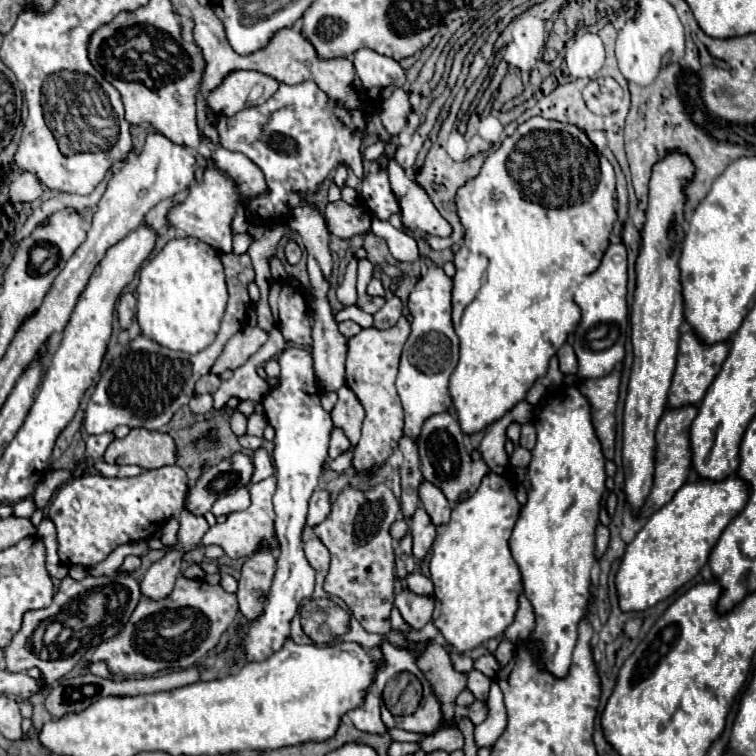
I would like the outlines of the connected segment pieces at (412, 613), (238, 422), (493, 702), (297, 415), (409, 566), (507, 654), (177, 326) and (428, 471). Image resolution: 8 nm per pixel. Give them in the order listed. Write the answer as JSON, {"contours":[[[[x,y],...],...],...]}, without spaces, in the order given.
{"contours":[[[[402,590],[400,594],[396,594],[396,602],[394,604],[400,610],[402,618],[414,630],[420,630],[424,624],[428,624],[432,620],[432,610],[434,610],[432,598],[416,596],[410,590]]],[[[234,412],[230,424],[232,424],[232,432],[234,432],[236,436],[244,436],[244,434],[246,434],[246,416]]],[[[494,682],[490,688],[490,696],[488,696],[488,718],[476,726],[474,730],[474,738],[476,738],[476,746],[482,748],[492,748],[492,744],[498,740],[498,736],[504,732],[508,716],[506,716],[506,706],[502,700],[502,692],[498,688],[498,684]]],[[[288,346],[278,354],[276,360],[282,370],[280,380],[264,396],[262,404],[268,424],[276,430],[272,454],[278,478],[278,488],[274,494],[274,514],[276,514],[274,524],[276,524],[276,538],[280,542],[280,558],[268,594],[268,606],[264,614],[248,626],[248,632],[242,640],[246,648],[246,658],[250,662],[266,660],[284,646],[284,642],[290,636],[290,620],[294,618],[300,600],[312,596],[314,592],[316,572],[310,568],[302,550],[302,528],[306,522],[308,500],[320,482],[322,466],[328,456],[330,432],[334,428],[330,414],[324,412],[320,406],[322,390],[314,376],[314,360],[310,350]]],[[[406,534],[396,548],[396,580],[404,584],[408,574],[414,574],[414,572],[416,572],[416,560],[412,556],[412,536]]],[[[502,638],[498,650],[494,652],[494,658],[498,660],[500,666],[506,666],[510,662],[510,658],[512,658],[512,652],[514,652],[514,644],[510,644],[506,638]]],[[[192,236],[170,240],[142,266],[136,298],[136,318],[144,336],[164,348],[198,354],[214,342],[228,302],[220,254]]],[[[448,412],[430,416],[430,420],[426,420],[426,424],[422,426],[418,442],[420,442],[418,446],[420,464],[422,464],[420,470],[424,480],[440,488],[452,506],[460,504],[462,500],[466,500],[466,496],[472,496],[478,490],[478,484],[488,472],[488,466],[482,460],[474,462],[470,458],[468,450],[464,448],[464,432],[454,416],[450,416]]]]}

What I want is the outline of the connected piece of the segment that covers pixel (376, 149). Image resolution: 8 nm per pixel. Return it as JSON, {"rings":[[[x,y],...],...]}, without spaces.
{"rings":[[[379,137],[378,141],[374,145],[366,148],[363,153],[363,156],[368,160],[377,160],[378,158],[385,155],[384,146],[384,141]]]}

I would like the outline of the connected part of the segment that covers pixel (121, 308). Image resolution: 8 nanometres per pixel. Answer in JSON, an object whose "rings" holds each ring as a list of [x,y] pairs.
{"rings":[[[122,294],[118,298],[118,308],[116,308],[122,330],[130,328],[132,318],[134,318],[134,310],[136,310],[136,298],[134,298],[134,294]]]}

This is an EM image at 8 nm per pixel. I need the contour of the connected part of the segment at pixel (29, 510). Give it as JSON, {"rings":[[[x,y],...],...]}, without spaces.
{"rings":[[[30,494],[28,498],[20,500],[16,506],[14,506],[14,516],[32,516],[34,514],[34,494]]]}

